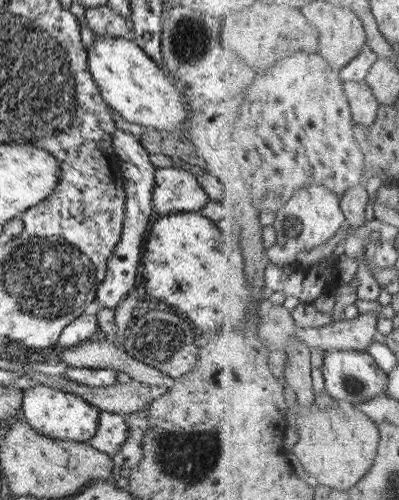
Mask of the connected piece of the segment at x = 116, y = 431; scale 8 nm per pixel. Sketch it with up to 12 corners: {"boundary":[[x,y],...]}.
{"boundary":[[98,411],[87,441],[111,456],[121,448],[128,426],[122,415]]}

